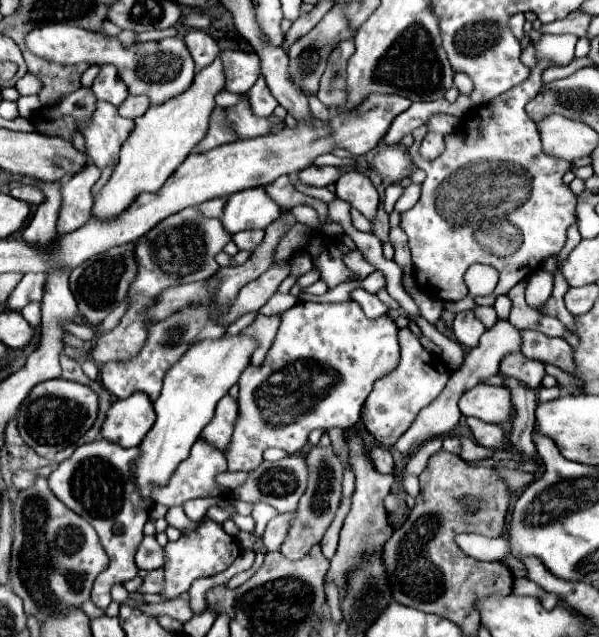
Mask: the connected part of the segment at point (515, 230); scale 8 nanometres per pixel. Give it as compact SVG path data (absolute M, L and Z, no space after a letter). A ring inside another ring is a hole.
M543 34L541 42L535 46L541 62L539 62L539 66L535 66L531 70L531 76L525 82L521 82L517 88L511 88L509 92L491 100L489 104L471 108L469 114L463 118L463 128L465 128L463 134L445 136L445 150L435 160L423 160L418 152L423 136L428 132L427 126L423 125L413 132L414 142L413 146L409 148L409 156L413 160L413 164L427 174L427 178L421 184L423 190L421 190L419 202L411 210L401 214L401 228L405 230L405 234L409 238L417 288L421 292L425 292L427 296L435 296L439 300L451 300L451 302L463 300L467 296L467 286L463 282L463 274L471 264L481 262L481 264L489 264L489 266L497 268L501 282L497 284L493 294L475 298L475 304L493 306L497 296L507 294L519 280L527 278L533 270L537 270L539 264L543 262L543 258L561 252L565 238L567 238L565 236L567 228L575 222L577 196L561 180L563 174L567 170L571 170L571 164L567 160L561 160L561 158L555 158L555 156L549 156L543 152L537 124L527 116L525 104L539 94L539 90L543 86L541 72L545 68L549 68L553 64L565 66L573 60L575 44L577 44L577 36ZM483 210L503 210L499 216L495 216L495 222L499 222L501 230L495 230L495 234L489 234L489 238L485 238L485 232L491 226L495 226L493 212L485 212L485 216L483 216ZM475 232L481 234L479 240L475 238Z

